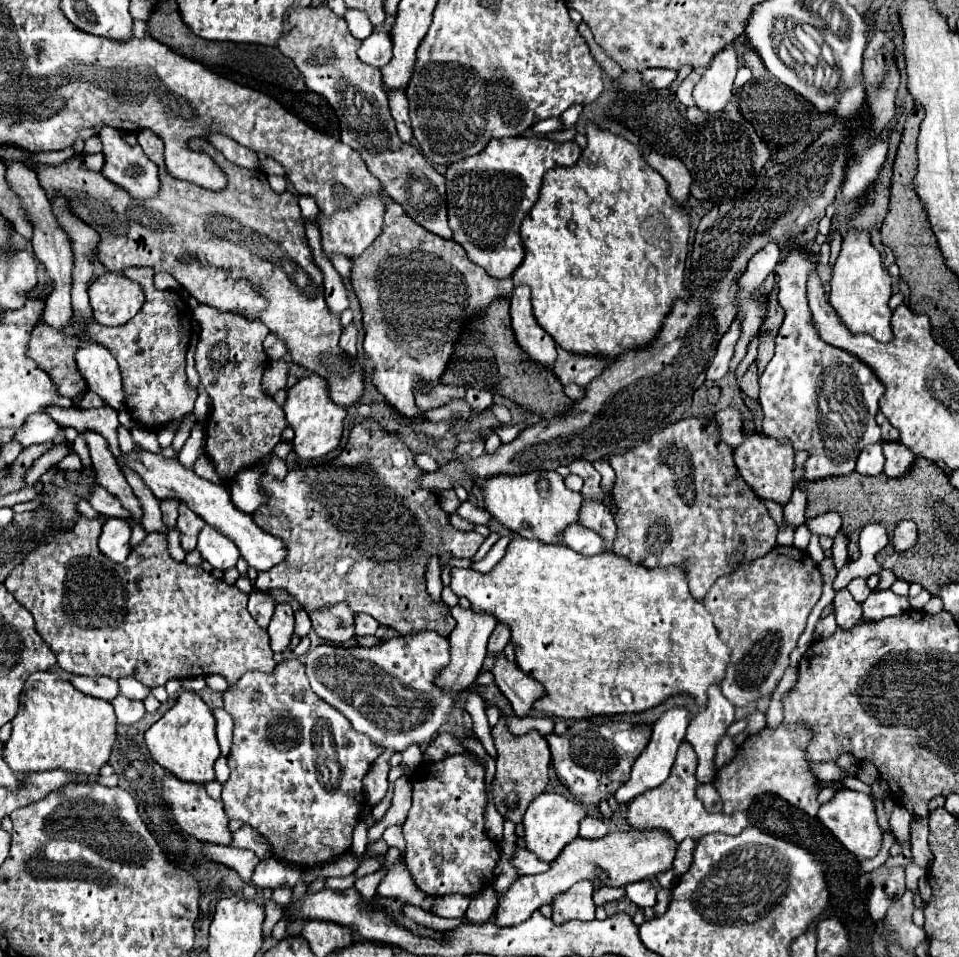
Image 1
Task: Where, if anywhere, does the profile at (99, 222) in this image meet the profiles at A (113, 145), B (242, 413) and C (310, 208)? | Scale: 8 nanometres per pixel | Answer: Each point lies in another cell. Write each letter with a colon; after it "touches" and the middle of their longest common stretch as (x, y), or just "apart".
A: touches (125, 190)
B: touches (238, 314)
C: touches (299, 208)

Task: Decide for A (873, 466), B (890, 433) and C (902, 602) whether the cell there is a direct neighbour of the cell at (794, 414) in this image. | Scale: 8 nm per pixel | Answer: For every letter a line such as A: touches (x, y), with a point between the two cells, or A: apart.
A: touches (864, 449)
B: touches (878, 425)
C: apart

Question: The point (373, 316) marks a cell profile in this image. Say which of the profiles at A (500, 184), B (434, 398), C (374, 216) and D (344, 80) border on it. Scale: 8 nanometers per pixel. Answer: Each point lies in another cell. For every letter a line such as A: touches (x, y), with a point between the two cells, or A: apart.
A: touches (477, 263)
B: touches (416, 403)
C: touches (379, 234)
D: touches (415, 221)

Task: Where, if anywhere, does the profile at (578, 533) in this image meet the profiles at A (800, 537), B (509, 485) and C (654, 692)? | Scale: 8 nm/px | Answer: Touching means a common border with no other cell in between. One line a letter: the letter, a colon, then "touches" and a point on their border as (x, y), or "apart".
A: apart
B: touches (566, 529)
C: touches (579, 552)

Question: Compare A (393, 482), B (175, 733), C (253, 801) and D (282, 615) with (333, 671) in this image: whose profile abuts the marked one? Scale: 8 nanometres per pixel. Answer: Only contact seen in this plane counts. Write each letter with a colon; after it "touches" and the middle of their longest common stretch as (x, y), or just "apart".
A: touches (426, 629)
B: apart
C: touches (336, 709)
D: apart

